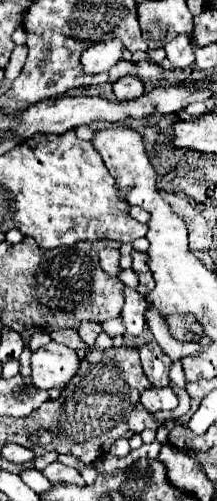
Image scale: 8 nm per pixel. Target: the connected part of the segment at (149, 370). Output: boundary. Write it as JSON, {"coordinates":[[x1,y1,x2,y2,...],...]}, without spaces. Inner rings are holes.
{"coordinates":[[151,341,143,347,139,347,141,353,141,365,145,371,145,377,151,381,153,387,165,387,169,385,169,367,171,359,163,353,157,341]]}

